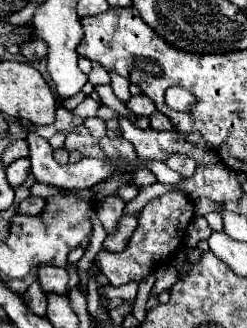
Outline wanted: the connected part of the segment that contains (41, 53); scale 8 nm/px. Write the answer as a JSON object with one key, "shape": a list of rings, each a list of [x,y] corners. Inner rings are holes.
{"shape":[[[34,38],[34,40],[28,40],[20,46],[20,54],[28,60],[28,62],[36,62],[36,60],[42,60],[46,58],[46,50],[48,46],[40,40],[40,38]]]}

